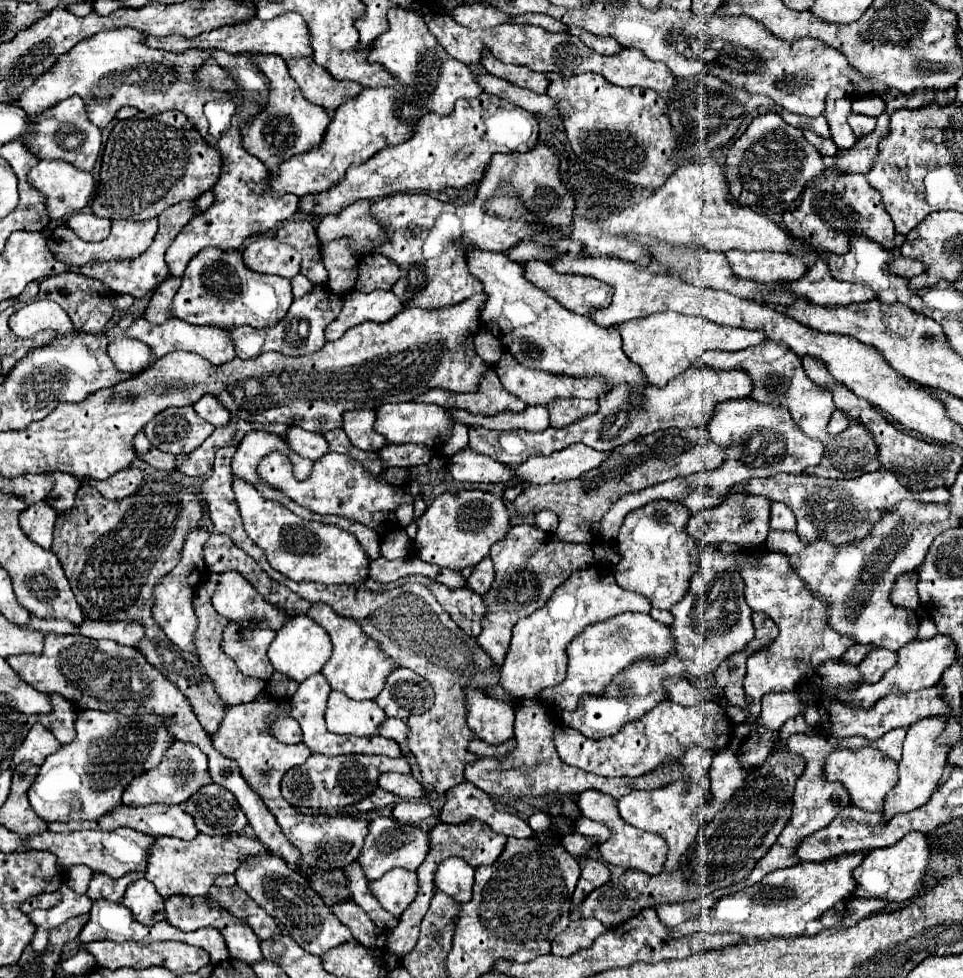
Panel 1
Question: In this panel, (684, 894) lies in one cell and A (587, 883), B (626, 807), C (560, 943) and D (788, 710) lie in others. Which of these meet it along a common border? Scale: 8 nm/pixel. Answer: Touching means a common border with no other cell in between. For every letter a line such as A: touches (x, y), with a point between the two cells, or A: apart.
A: touches (592, 891)
B: touches (685, 849)
C: touches (595, 918)
D: touches (788, 719)

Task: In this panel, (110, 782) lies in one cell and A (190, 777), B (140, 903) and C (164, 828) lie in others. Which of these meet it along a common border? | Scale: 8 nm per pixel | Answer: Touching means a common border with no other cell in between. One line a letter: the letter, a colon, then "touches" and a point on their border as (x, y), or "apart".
A: touches (147, 771)
B: apart
C: touches (85, 819)

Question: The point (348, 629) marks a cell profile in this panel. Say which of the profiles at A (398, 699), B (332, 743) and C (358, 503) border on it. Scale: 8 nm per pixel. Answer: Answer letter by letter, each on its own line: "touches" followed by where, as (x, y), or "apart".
A: touches (385, 681)
B: touches (327, 680)
C: apart

